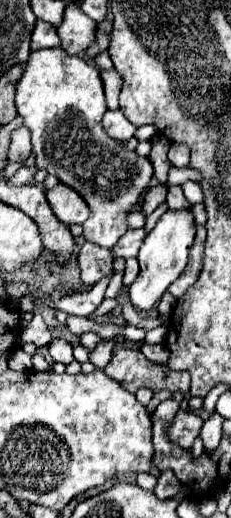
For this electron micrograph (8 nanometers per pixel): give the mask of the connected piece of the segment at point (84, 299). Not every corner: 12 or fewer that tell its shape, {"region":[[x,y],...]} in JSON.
{"region":[[112,270],[90,291],[73,291],[55,307],[68,314],[89,316],[103,302]]}

